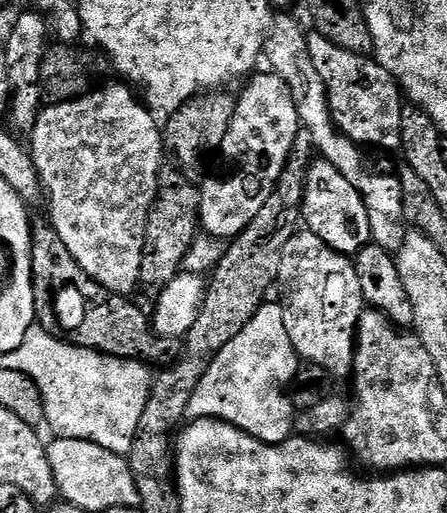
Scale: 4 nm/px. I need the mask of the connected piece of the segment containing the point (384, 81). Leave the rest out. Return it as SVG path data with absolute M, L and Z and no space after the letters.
M317 31L308 34L308 49L311 53L311 60L317 72L323 79L327 87L330 109L334 117L337 128L346 134L352 142L361 147L373 145L391 151L402 148L402 113L405 106L405 99L399 82L391 72L385 67L381 67L379 62L373 57L365 57L353 54L351 51L345 51L344 48L337 47L328 37L321 36Z

